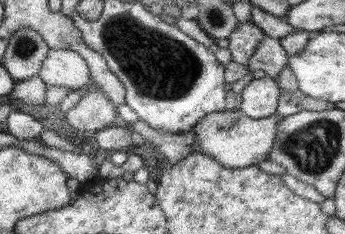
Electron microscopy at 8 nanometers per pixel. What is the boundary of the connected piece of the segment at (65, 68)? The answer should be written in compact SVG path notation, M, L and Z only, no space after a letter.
M66 49L48 50L37 75L48 87L65 87L72 91L90 87L86 62L78 54Z

